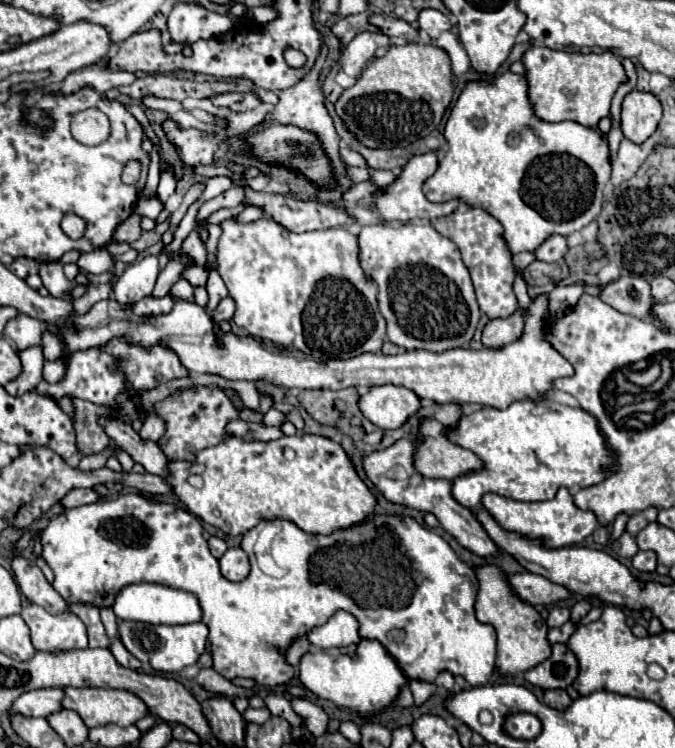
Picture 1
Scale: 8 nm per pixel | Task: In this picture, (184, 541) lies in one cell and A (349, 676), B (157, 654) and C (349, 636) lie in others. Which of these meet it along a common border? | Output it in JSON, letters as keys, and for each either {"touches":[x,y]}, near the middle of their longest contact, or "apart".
{"A":{"touches":[388,655]},"B":{"touches":[207,628]},"C":{"touches":[335,612]}}

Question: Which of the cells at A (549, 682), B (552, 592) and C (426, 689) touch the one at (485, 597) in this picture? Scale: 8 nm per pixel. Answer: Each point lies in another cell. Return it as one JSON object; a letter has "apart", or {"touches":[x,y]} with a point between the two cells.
{"A":{"touches":[540,662]},"B":{"touches":[517,595]},"C":"apart"}

